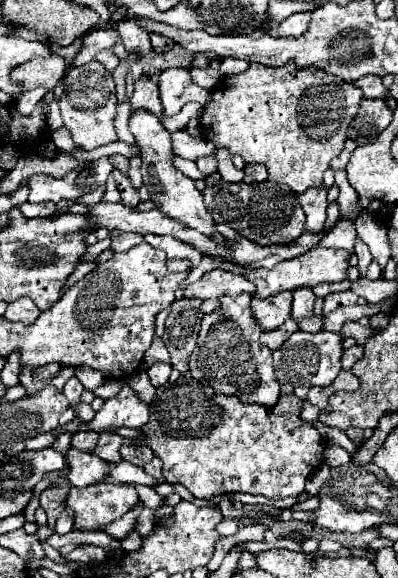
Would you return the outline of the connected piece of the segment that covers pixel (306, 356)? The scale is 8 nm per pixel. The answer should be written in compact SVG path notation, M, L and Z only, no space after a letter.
M296 331L292 333L286 343L274 353L274 367L276 367L276 377L280 383L292 383L298 385L302 381L310 383L310 385L330 385L336 375L340 373L342 365L342 347L344 337L340 333L328 333L328 331L320 331L320 333L306 333L306 331Z

